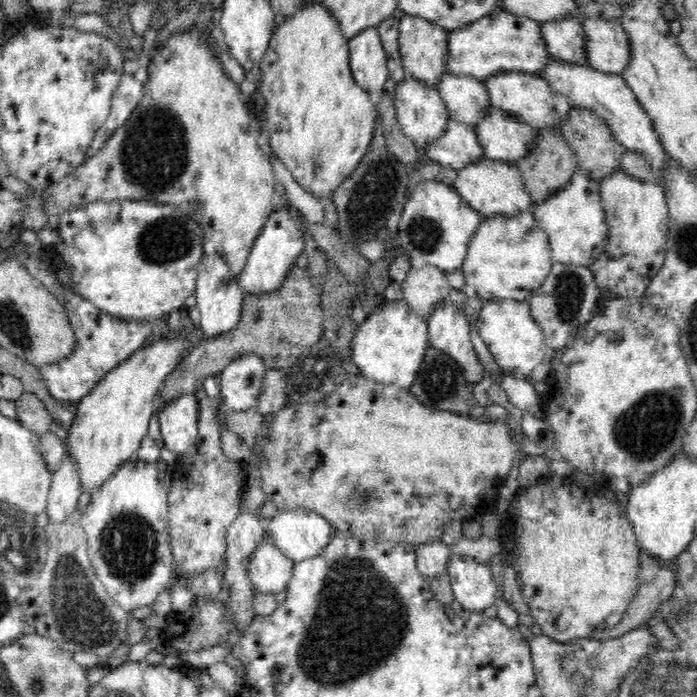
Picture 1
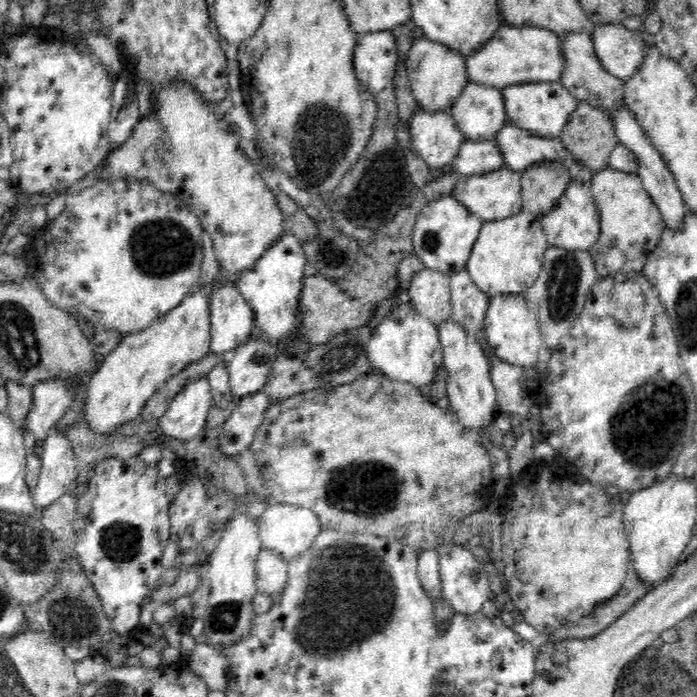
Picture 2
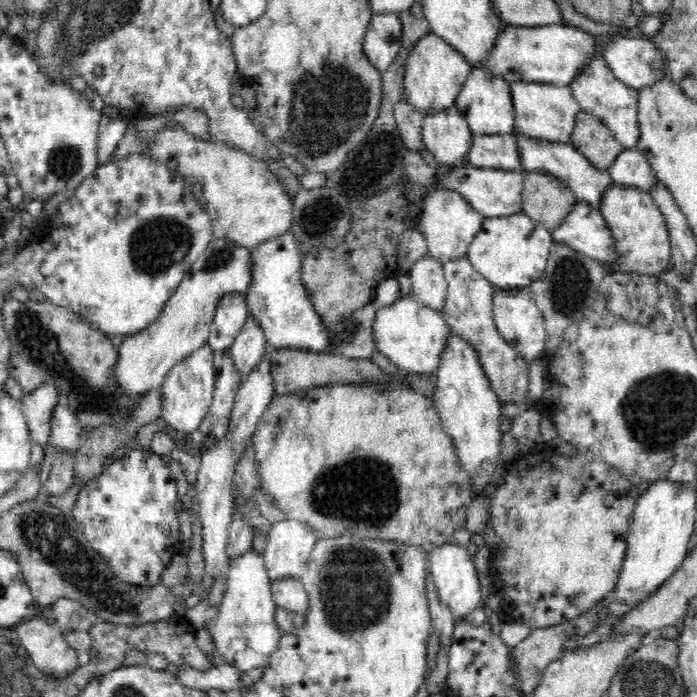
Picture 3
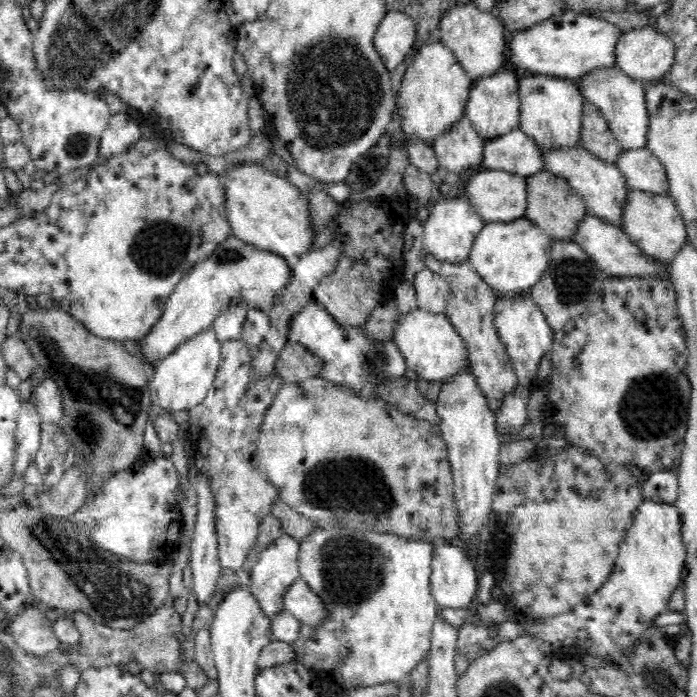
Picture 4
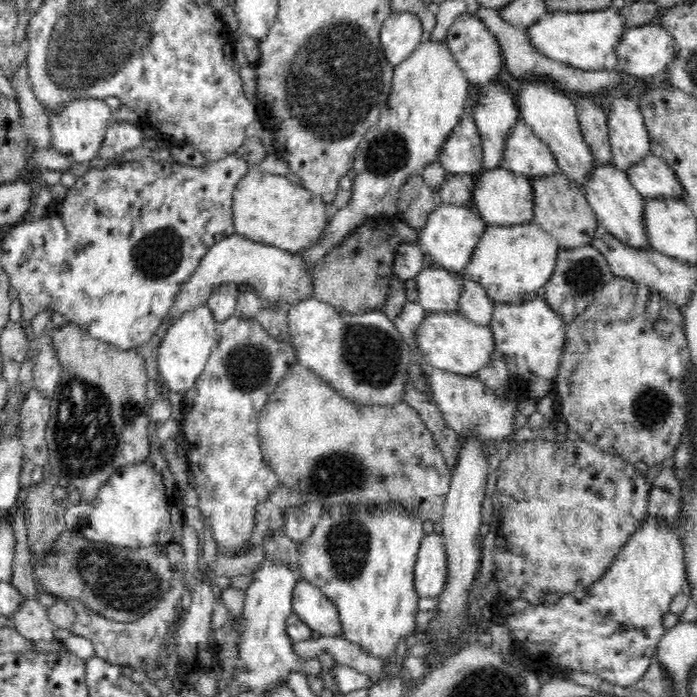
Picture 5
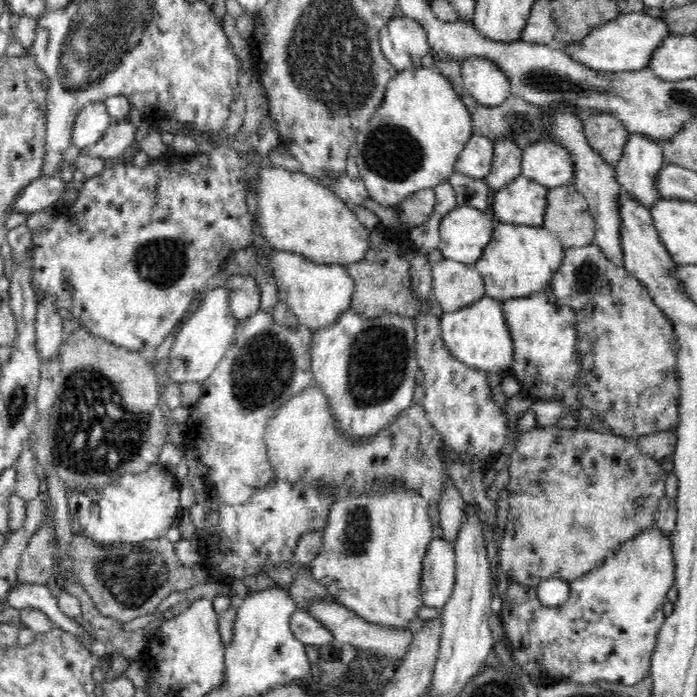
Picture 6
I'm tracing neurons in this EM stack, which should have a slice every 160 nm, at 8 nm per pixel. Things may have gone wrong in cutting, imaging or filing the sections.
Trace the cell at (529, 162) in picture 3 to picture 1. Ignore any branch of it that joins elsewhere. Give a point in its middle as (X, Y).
(503, 139)

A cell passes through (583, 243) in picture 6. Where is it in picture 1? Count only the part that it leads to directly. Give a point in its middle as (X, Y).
(552, 161)

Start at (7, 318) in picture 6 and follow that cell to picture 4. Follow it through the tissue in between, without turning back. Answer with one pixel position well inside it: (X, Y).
(17, 357)

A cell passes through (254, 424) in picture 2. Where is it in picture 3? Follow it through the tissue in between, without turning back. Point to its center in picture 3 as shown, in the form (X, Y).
(218, 469)

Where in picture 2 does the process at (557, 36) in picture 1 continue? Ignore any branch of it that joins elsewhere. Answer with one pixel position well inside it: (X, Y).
(583, 74)

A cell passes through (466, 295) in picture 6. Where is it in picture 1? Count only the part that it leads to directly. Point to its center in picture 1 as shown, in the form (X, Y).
(425, 288)

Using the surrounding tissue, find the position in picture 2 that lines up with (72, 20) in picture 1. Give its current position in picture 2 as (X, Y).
(79, 22)

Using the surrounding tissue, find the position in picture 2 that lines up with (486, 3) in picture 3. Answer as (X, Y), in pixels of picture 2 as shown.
(488, 8)

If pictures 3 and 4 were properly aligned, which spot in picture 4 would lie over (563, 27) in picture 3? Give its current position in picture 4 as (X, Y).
(560, 21)

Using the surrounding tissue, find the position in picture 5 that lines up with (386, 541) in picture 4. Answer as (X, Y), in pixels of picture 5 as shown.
(381, 533)

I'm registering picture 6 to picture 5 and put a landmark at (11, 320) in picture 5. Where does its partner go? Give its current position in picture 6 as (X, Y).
(8, 316)

